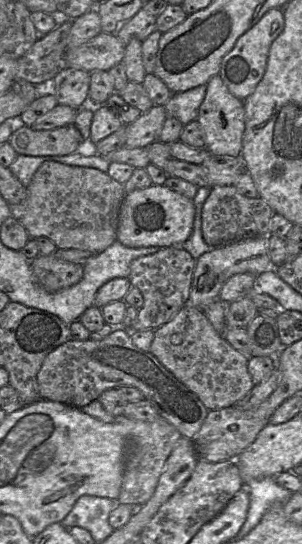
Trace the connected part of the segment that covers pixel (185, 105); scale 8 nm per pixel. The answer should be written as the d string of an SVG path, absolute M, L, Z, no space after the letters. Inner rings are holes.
M204 84L185 92L173 94L164 105L167 117L174 117L183 125L197 120L206 91L207 84Z

